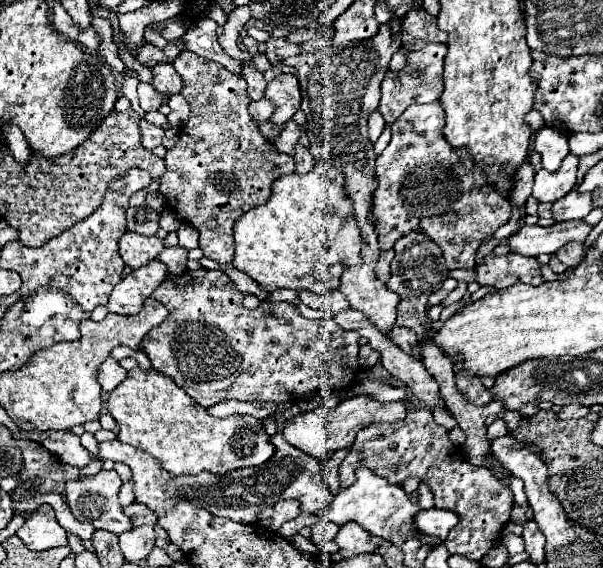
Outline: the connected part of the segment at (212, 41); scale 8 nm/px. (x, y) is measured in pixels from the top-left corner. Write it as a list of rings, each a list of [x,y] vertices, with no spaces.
[[[200,19],[200,21],[192,23],[182,39],[184,39],[188,51],[192,51],[192,53],[196,53],[196,55],[200,55],[204,59],[216,61],[216,63],[224,65],[232,73],[240,73],[240,69],[242,69],[240,63],[236,59],[228,57],[226,51],[218,43],[216,21],[214,19]]]

